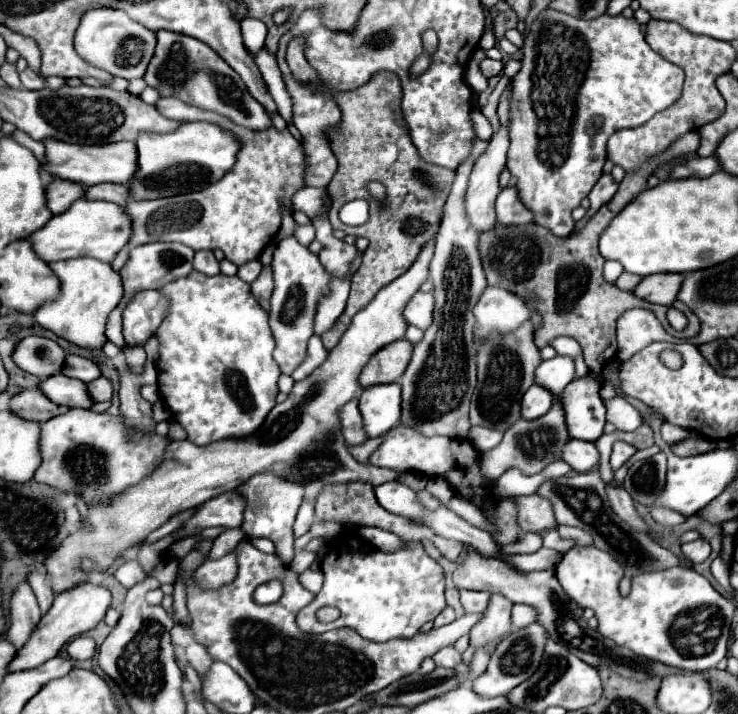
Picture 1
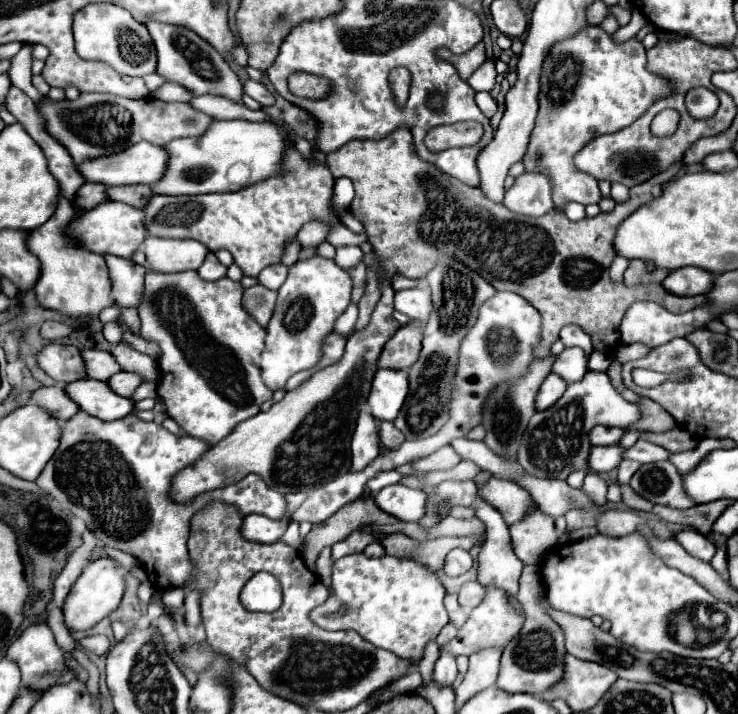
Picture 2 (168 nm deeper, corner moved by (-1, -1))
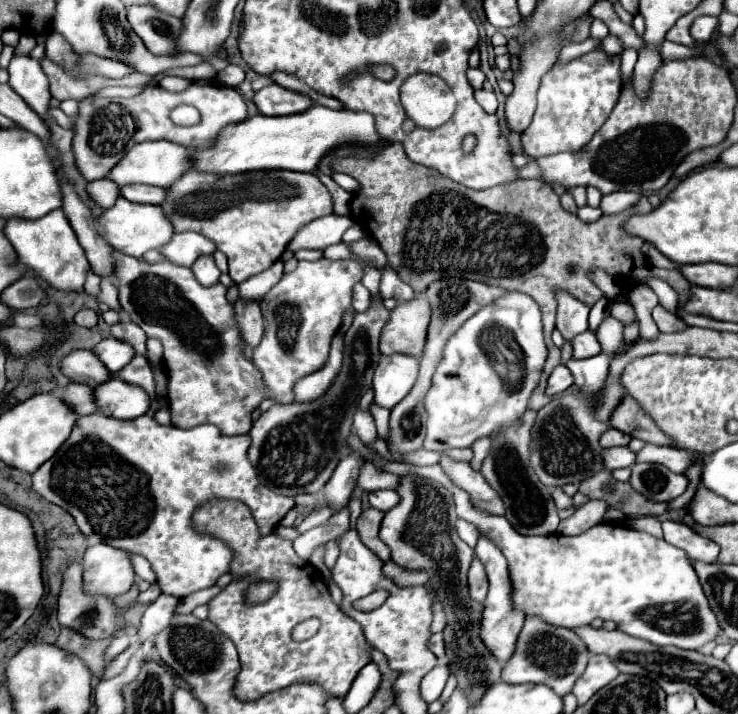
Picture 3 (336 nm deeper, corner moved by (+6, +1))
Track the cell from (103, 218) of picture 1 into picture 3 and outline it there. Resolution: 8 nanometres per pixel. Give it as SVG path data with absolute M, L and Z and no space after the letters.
M119 198L113 208L109 208L99 220L99 230L105 234L105 240L123 254L141 258L147 250L161 250L175 234L171 220L165 216L161 206L153 204L135 204L125 198Z

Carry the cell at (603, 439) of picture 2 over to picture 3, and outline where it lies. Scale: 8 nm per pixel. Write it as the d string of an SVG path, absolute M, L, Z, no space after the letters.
M609 428L603 436L601 436L601 446L603 448L613 448L613 446L627 446L631 442L631 436L625 436L623 432L617 432L613 428Z

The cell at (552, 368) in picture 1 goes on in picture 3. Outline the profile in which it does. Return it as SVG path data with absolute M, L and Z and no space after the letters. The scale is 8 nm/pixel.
M587 330L587 332L581 332L581 336L573 338L573 358L583 360L583 358L597 356L599 352L601 352L601 344L597 340L597 332Z

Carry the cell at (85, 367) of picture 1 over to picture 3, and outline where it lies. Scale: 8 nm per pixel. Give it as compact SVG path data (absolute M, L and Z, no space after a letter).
M113 336L101 340L93 352L101 358L101 362L103 362L111 372L119 372L119 370L125 368L125 366L133 360L133 356L135 356L135 350L133 350L131 344L127 344L127 342L123 342L123 340L117 340L117 338L113 338Z

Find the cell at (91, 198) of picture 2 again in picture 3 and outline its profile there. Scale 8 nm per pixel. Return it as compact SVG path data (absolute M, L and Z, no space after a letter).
M109 178L89 182L87 184L87 192L103 208L111 208L117 202L117 198L121 198L121 188L113 180L109 180Z

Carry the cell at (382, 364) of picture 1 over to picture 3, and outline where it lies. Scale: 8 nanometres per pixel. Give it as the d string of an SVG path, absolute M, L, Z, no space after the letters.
M415 296L413 300L397 304L381 330L381 354L403 352L419 358L425 348L429 320L431 312L425 296Z

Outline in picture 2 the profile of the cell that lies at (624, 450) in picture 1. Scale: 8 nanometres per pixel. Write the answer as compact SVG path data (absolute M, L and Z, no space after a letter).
M638 440L634 446L624 450L624 460L636 460L640 464L648 464L648 462L658 462L658 460L666 460L668 458L668 450L664 450L658 444L652 444L648 440Z

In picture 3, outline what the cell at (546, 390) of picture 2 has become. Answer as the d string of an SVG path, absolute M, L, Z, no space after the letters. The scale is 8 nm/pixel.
M557 366L553 370L553 374L549 376L545 392L549 396L555 396L555 394L561 394L563 390L567 390L571 384L573 384L573 374L569 372L569 368L567 366Z

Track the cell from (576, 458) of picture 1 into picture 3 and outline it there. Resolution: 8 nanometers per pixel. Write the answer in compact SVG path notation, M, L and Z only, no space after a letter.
M627 446L621 448L609 448L603 454L603 462L607 470L615 470L615 468L629 468L635 464L635 452L631 452Z

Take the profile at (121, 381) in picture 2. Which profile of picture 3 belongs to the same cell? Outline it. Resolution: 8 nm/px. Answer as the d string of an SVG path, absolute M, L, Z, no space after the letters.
M135 356L131 360L129 366L125 366L121 372L117 372L117 376L129 384L137 384L141 388L145 388L147 392L155 394L155 376L153 376L153 368L149 364L147 358L143 356Z

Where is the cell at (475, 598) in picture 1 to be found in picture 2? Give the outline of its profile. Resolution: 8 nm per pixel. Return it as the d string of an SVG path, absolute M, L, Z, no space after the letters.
M474 580L474 582L466 582L466 584L462 586L460 594L458 594L460 606L462 606L464 610L472 610L472 608L476 608L476 606L484 600L484 594L486 594L486 590L484 590L476 580Z

